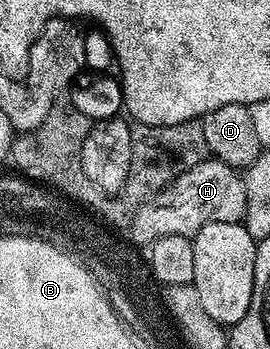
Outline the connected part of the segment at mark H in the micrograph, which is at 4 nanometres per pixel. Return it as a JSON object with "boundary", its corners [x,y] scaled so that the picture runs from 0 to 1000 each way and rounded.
{"boundary":[[[793,453],[744,461],[715,487],[670,499],[607,550],[589,553],[544,616],[507,625],[496,696],[556,705],[611,670],[670,670],[719,682],[744,648],[789,636],[889,639],[915,613],[915,521],[889,484]]]}

